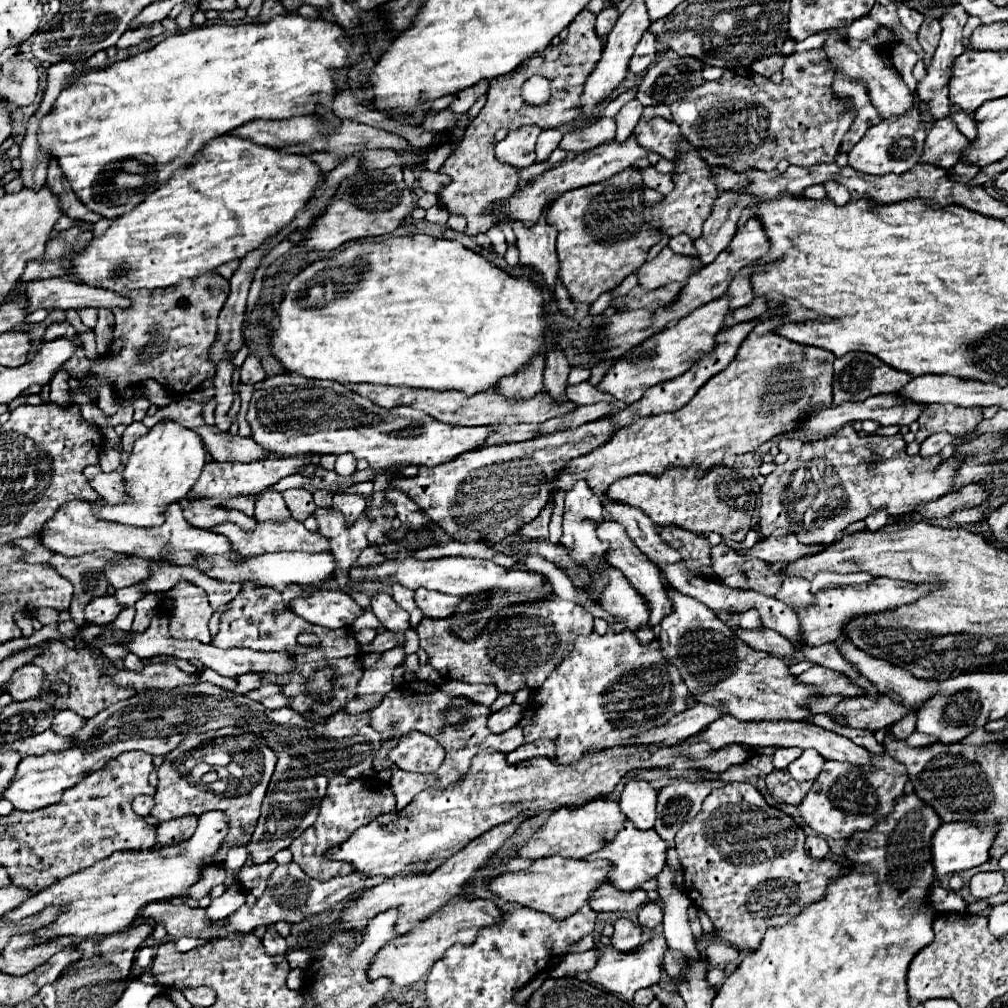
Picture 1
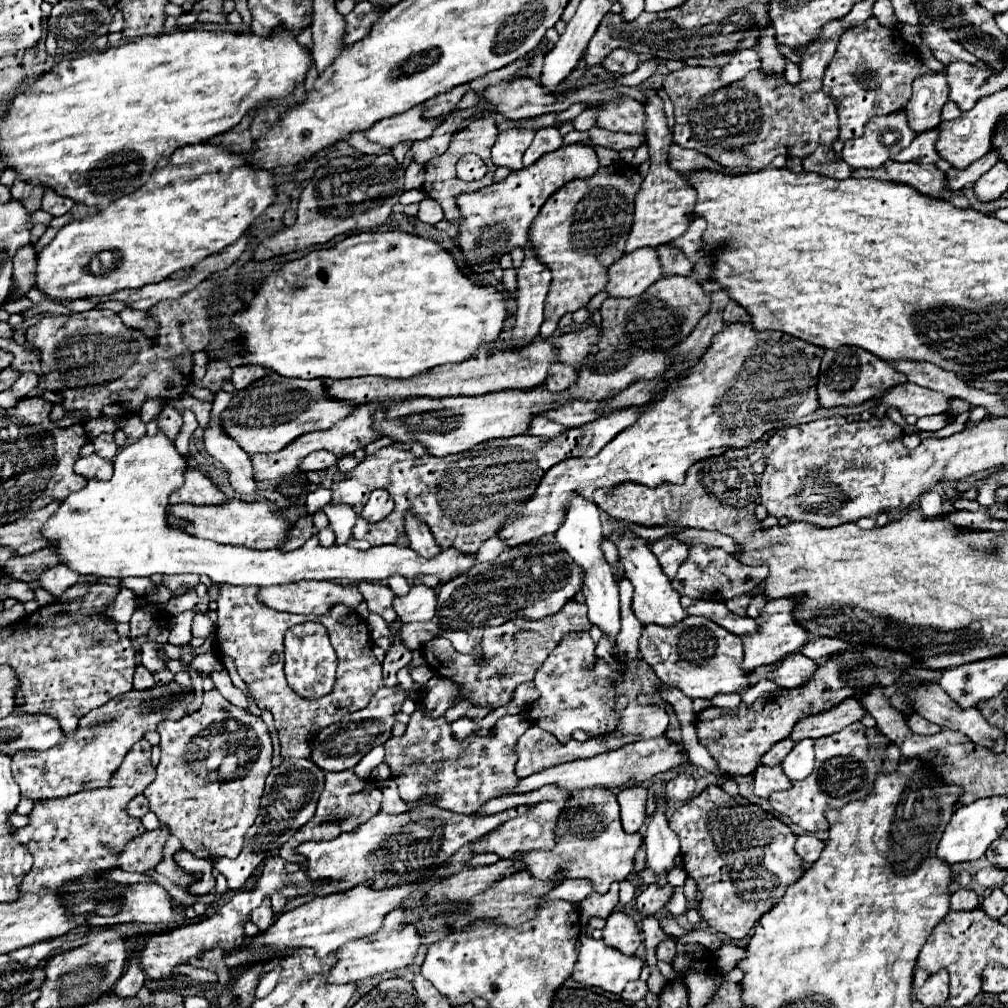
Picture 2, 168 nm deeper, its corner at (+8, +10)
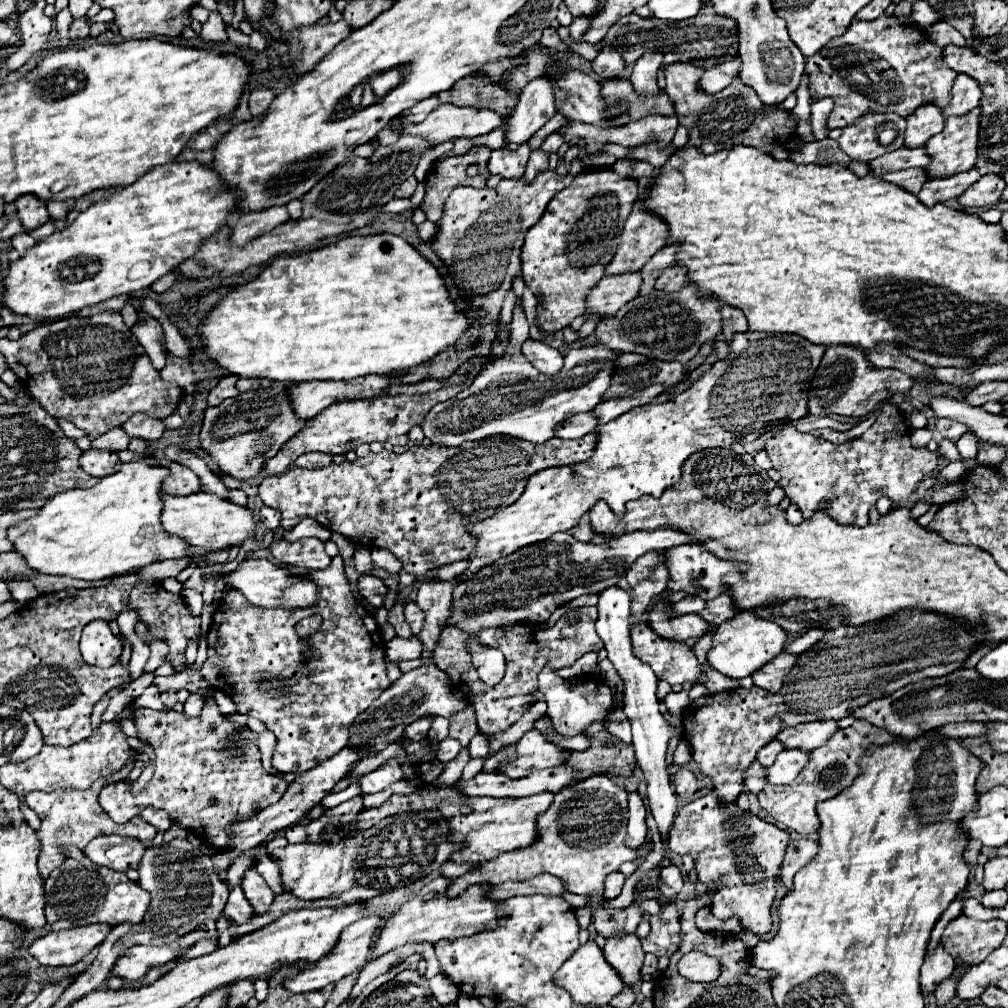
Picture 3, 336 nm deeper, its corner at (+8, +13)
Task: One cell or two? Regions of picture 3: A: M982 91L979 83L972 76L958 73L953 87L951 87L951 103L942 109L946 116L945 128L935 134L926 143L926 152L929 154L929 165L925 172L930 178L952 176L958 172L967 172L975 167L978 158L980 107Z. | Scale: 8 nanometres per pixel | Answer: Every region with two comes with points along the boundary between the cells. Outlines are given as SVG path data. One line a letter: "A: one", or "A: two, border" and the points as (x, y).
A: two, border (979, 107), (975, 107), (965, 114), (951, 114), (946, 117)

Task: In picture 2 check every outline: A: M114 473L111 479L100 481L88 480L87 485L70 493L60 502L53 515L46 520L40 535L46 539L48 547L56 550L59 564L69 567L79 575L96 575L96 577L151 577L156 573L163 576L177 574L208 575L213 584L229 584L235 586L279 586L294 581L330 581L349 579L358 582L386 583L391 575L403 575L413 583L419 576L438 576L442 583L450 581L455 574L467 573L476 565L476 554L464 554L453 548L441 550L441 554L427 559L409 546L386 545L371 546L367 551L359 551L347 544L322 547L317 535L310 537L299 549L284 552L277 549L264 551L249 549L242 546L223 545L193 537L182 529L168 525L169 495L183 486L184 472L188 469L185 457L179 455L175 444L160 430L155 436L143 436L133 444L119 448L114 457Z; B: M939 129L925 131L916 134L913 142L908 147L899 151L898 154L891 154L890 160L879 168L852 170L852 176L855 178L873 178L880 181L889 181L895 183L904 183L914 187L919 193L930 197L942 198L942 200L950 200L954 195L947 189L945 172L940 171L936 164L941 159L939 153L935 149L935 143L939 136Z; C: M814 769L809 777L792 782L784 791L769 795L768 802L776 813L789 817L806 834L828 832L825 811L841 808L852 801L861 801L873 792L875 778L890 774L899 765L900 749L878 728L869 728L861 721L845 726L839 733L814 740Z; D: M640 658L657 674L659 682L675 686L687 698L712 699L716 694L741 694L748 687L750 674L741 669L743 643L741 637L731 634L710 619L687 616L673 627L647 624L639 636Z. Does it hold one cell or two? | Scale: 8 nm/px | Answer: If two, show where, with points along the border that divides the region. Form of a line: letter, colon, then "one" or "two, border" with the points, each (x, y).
A: one
B: two, border (890, 160), (913, 161), (935, 164)
C: one
D: one

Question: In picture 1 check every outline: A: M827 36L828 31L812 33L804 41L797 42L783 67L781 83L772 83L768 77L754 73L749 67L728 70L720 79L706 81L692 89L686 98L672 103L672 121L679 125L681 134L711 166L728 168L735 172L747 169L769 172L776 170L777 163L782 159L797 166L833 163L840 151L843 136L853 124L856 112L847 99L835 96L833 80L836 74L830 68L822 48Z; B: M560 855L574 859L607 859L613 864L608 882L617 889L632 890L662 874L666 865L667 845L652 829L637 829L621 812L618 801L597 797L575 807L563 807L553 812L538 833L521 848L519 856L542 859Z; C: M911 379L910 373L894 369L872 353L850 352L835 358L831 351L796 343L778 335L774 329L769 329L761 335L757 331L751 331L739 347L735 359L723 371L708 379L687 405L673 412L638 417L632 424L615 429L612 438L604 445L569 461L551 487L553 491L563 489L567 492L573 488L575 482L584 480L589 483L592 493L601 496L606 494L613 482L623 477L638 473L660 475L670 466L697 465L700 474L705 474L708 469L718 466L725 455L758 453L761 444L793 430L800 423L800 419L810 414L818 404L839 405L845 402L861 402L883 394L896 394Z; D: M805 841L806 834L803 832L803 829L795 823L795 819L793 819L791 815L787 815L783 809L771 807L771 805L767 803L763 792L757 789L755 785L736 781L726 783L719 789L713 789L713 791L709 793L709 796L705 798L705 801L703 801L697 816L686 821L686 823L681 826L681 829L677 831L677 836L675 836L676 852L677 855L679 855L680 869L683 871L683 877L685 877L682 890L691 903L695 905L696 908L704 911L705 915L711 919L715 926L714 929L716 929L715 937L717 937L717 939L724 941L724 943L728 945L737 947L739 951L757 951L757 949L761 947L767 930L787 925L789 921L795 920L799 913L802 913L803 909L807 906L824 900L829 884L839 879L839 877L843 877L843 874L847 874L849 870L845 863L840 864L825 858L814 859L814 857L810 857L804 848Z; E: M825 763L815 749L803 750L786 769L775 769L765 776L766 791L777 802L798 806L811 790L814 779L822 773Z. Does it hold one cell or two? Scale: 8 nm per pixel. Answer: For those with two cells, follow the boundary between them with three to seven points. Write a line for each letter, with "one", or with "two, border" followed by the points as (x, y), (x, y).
A: one
B: two, border (627, 820), (614, 838), (595, 851), (589, 858)
C: two, border (835, 358), (831, 383), (832, 403)
D: one
E: two, border (786, 769), (790, 776), (798, 781), (809, 779), (813, 781)

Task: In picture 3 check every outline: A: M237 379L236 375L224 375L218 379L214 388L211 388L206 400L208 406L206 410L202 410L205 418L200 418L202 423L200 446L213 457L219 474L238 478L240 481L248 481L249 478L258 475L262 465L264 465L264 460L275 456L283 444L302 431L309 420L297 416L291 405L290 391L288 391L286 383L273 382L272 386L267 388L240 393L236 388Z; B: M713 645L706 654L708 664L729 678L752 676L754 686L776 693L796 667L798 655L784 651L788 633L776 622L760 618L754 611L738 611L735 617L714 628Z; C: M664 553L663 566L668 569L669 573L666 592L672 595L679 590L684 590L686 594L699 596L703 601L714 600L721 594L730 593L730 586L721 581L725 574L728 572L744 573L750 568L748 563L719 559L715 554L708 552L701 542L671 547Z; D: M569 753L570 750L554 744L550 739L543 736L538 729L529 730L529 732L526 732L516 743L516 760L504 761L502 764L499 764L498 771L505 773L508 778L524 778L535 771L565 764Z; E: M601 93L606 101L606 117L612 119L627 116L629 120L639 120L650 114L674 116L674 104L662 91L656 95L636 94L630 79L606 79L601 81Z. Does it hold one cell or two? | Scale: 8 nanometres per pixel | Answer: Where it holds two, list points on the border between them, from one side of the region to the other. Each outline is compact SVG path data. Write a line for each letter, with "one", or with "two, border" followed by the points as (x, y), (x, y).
A: two, border (240, 393), (232, 397), (226, 397), (217, 404), (208, 404)
B: two, border (783, 651), (763, 664), (752, 675)
C: one
D: one
E: one

